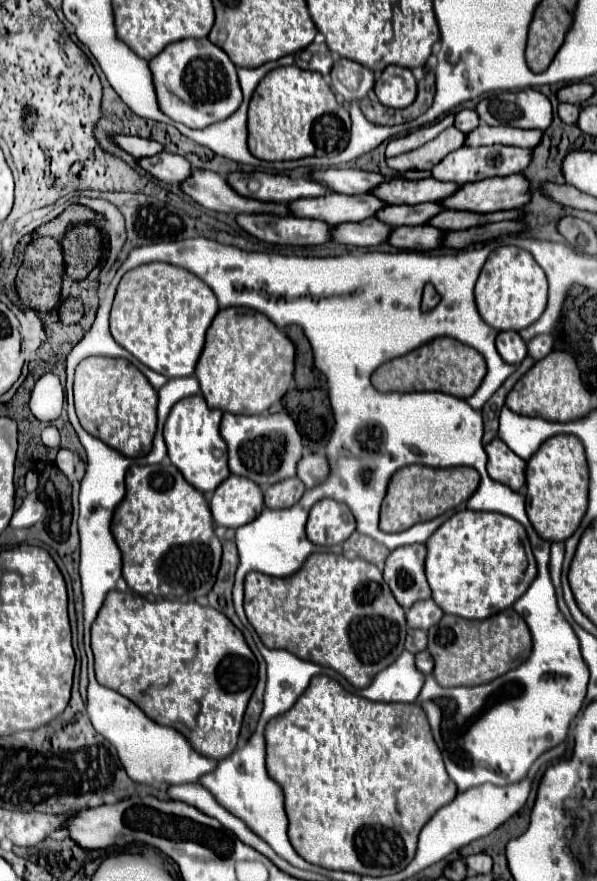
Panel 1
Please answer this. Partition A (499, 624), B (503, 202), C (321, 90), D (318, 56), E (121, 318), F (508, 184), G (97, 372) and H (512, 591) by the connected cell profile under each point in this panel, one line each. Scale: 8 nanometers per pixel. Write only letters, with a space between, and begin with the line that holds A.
A
B F
C
D
E
G
H

